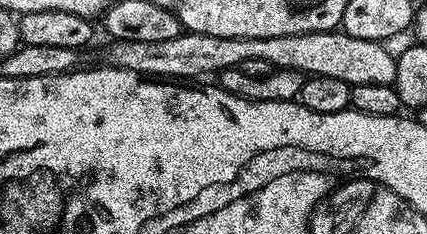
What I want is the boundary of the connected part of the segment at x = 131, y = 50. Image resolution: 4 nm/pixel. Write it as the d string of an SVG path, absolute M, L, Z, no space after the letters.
M339 29L334 30L319 30L313 34L291 34L290 36L270 36L269 38L227 38L226 36L206 36L205 34L193 34L191 32L181 32L178 36L174 36L174 40L162 40L158 44L141 44L139 40L116 40L111 43L112 47L108 50L107 61L111 65L116 66L119 70L129 70L130 72L138 72L139 74L147 74L149 76L159 76L161 78L171 78L173 80L200 80L203 74L215 75L221 70L230 70L239 68L242 60L266 60L271 66L278 70L301 70L306 76L317 74L318 76L334 76L338 80L346 80L348 85L353 87L358 84L386 84L393 85L396 80L396 59L393 51L388 51L389 48L385 43L375 42L374 40L358 40L358 36L350 36L341 32Z

